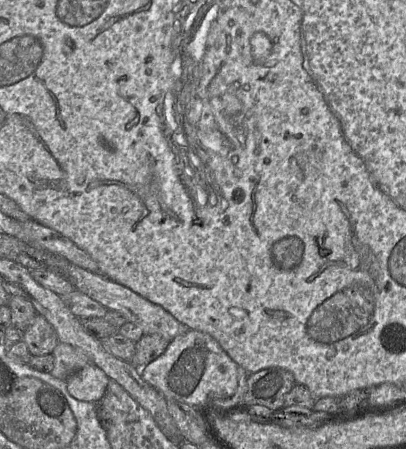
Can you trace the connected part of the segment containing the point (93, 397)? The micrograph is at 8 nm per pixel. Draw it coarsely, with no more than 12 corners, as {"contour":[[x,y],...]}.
{"contour":[[89,363],[66,380],[77,400],[99,403],[109,378]]}

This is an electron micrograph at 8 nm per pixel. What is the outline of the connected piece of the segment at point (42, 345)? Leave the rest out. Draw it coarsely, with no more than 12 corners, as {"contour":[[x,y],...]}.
{"contour":[[37,313],[23,332],[32,356],[52,353],[58,337]]}

